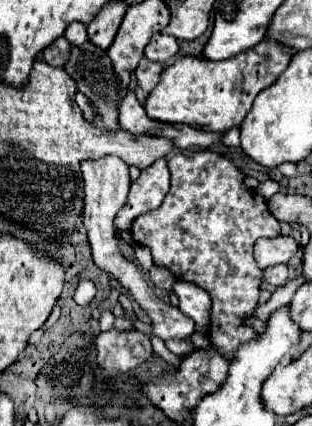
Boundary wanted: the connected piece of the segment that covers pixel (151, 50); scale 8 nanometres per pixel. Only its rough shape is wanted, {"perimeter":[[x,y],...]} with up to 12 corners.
{"perimeter":[[152,36],[144,50],[148,60],[166,62],[178,52],[178,40]]}

